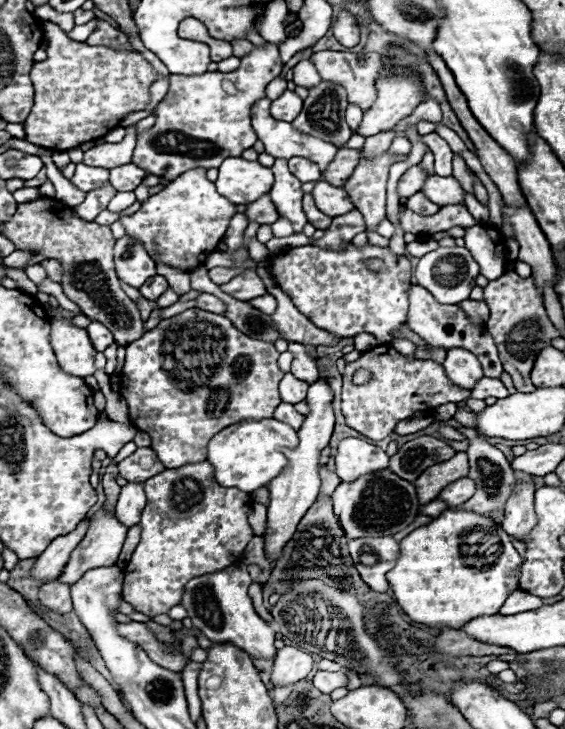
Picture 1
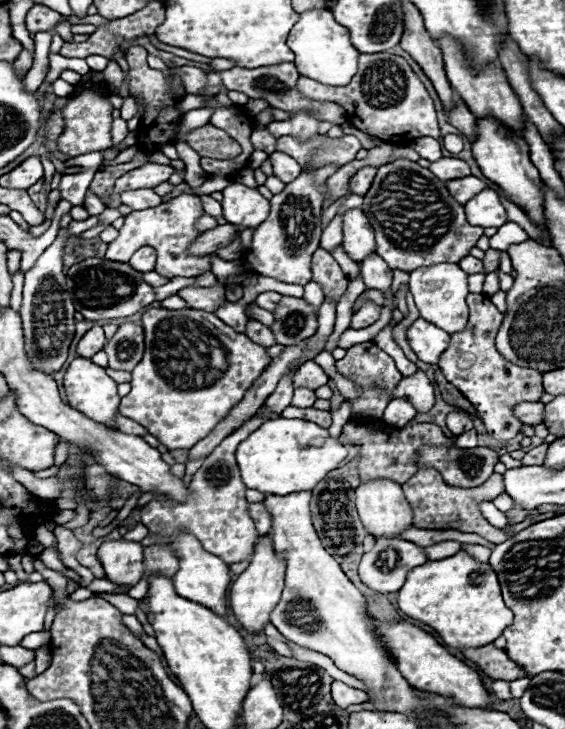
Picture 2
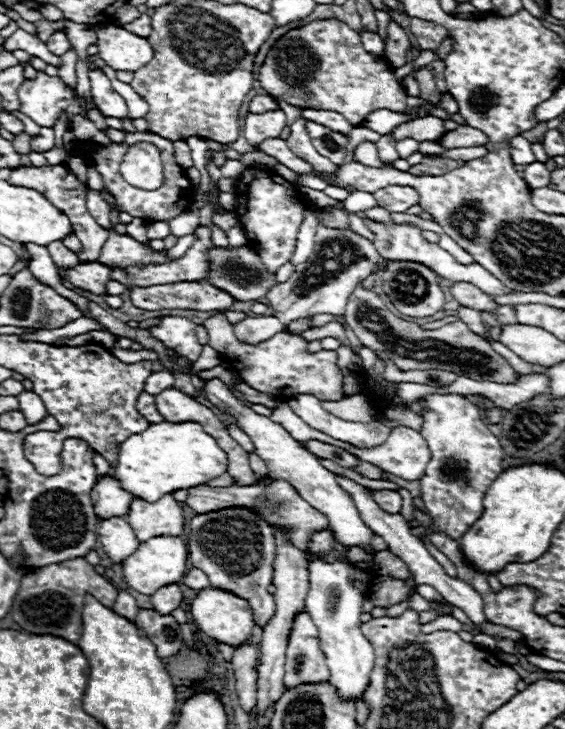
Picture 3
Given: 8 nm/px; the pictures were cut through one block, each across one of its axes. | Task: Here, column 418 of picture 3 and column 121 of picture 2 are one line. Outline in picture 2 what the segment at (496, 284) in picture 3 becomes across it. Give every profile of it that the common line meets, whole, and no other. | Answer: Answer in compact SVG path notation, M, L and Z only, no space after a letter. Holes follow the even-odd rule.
M182 194L172 198L170 202L162 202L160 206L154 208L146 208L146 210L134 210L126 216L126 222L120 230L120 236L108 244L106 250L106 258L114 260L114 262L130 262L130 256L142 248L142 246L152 246L158 252L158 262L156 262L156 272L168 280L172 278L194 278L200 276L202 272L210 270L210 256L198 258L198 256L190 256L186 254L186 248L190 246L190 242L200 234L194 230L196 220L204 214L202 210L202 202L198 196L192 194Z

